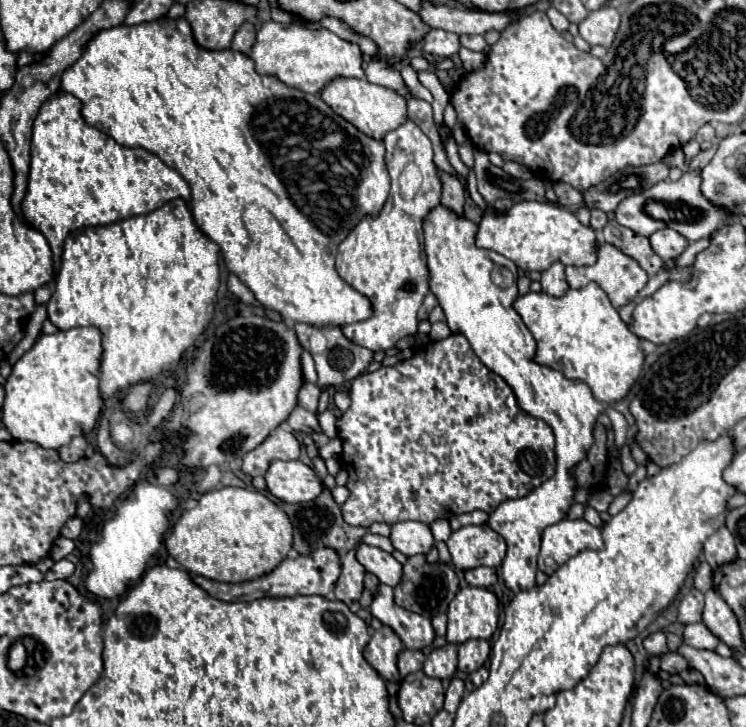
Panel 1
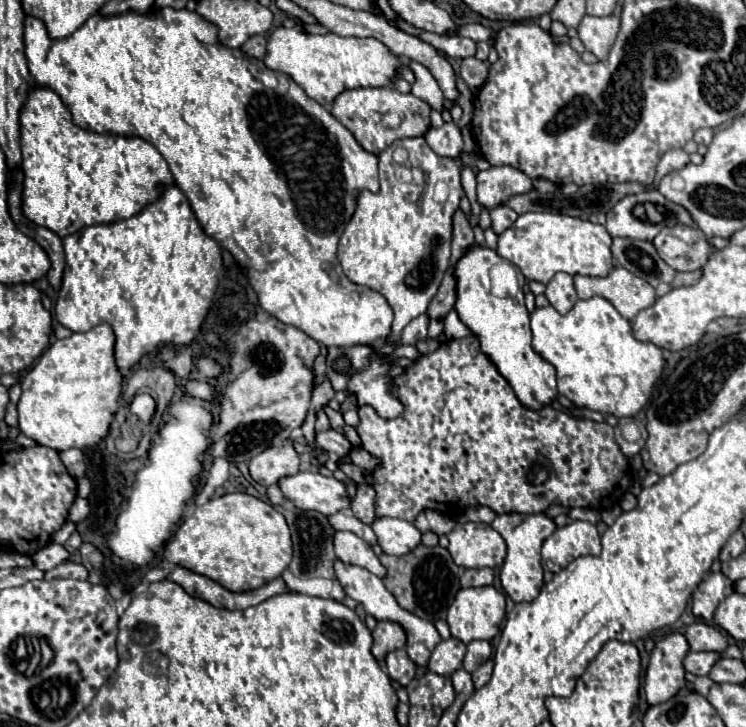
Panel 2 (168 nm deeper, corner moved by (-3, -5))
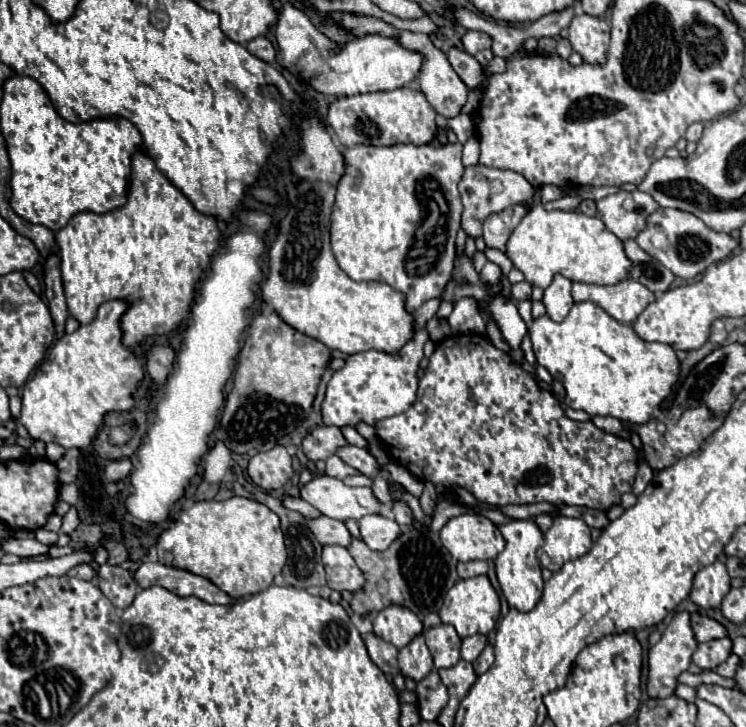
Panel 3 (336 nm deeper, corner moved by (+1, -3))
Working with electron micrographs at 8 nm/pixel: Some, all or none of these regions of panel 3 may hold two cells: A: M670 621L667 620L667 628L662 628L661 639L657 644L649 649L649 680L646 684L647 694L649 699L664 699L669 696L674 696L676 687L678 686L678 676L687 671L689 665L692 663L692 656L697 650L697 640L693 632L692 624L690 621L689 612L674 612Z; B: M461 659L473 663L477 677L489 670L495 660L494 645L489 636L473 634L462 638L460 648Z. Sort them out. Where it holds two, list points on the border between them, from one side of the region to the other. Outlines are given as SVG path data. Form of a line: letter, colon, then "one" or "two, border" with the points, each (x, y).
A: one
B: two, border (489, 640), (481, 651), (473, 662)

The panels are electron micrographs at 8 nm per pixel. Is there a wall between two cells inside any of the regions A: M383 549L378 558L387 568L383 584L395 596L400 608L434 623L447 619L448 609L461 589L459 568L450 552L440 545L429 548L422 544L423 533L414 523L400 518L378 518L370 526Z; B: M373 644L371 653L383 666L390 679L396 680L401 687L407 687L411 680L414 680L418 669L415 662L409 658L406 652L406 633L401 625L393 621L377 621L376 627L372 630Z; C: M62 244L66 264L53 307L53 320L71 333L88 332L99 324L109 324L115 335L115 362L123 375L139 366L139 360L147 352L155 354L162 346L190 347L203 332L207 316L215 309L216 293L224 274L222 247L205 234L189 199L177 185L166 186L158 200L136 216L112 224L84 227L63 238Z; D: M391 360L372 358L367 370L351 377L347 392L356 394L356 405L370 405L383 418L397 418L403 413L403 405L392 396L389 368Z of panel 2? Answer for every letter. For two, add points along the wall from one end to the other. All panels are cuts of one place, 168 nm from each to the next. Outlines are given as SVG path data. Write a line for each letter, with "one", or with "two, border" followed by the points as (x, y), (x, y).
A: two, border (421, 543), (403, 555), (383, 553)
B: two, border (404, 648), (393, 649), (384, 658), (383, 665)
C: one
D: one

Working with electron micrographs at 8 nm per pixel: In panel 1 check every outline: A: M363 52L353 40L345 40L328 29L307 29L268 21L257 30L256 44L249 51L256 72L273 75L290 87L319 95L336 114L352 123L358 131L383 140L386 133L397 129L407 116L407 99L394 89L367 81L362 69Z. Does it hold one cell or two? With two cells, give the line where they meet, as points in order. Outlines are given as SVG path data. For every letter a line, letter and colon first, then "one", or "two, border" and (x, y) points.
A: two, border (364, 78), (337, 76), (319, 93), (320, 95)

